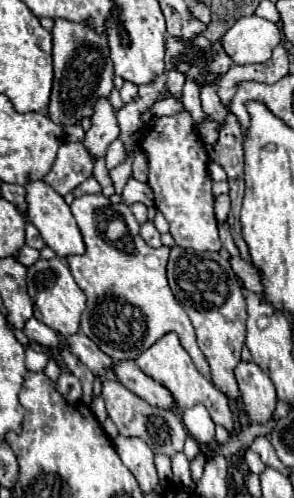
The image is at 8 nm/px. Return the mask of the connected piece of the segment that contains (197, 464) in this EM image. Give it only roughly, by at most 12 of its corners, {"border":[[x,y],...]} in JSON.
{"border":[[200,453],[190,461],[192,479],[200,481],[206,455]]}

